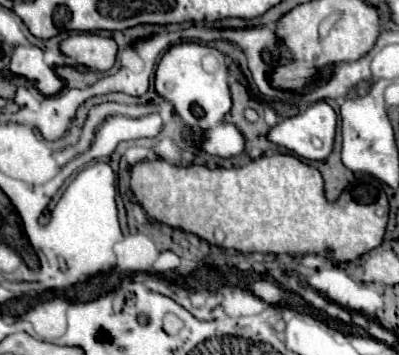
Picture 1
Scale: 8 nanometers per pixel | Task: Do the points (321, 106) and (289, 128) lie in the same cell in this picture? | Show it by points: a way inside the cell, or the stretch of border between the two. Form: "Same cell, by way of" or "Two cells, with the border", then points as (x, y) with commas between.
Same cell, by way of (305, 122)

